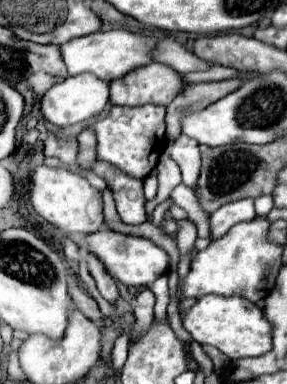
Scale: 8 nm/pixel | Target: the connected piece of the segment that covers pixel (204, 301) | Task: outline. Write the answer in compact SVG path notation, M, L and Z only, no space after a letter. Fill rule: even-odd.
M201 296L185 314L183 328L199 344L221 350L231 360L245 356L261 356L271 350L271 324L267 324L261 308L239 296Z

